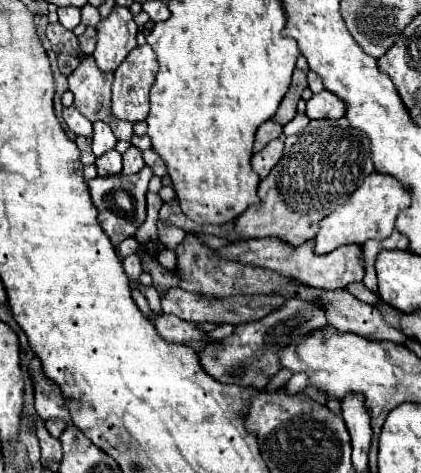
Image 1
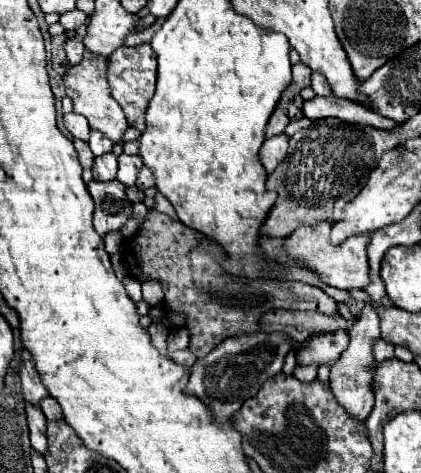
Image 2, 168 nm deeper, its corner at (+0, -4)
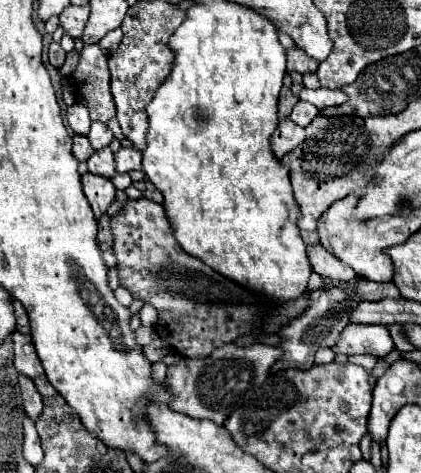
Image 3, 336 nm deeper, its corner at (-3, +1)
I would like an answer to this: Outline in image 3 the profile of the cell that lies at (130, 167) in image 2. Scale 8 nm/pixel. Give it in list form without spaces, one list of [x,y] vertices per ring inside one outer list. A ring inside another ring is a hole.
[[[121,148],[115,154],[115,162],[117,162],[117,172],[121,174],[127,174],[131,170],[141,170],[141,150]]]

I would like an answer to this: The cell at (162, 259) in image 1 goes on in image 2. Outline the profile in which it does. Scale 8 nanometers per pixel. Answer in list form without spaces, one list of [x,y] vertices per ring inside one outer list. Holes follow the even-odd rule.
[[[145,281],[141,285],[142,298],[150,307],[156,306],[163,299],[163,289],[159,281]]]

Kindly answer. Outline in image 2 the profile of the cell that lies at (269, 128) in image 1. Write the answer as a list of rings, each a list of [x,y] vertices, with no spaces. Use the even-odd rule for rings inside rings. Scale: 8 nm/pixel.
[[[276,107],[270,121],[268,121],[268,127],[266,127],[266,137],[270,135],[276,135],[276,133],[282,133],[286,129],[286,125],[290,123],[288,119],[288,113],[282,109],[282,107]]]

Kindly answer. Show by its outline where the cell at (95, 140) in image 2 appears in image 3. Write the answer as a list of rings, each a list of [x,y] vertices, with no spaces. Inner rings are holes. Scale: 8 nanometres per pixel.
[[[93,122],[93,124],[91,124],[91,130],[89,130],[89,134],[87,134],[87,138],[89,138],[91,146],[93,146],[95,150],[99,150],[99,148],[105,148],[105,146],[111,144],[113,132],[111,132],[105,124]]]

